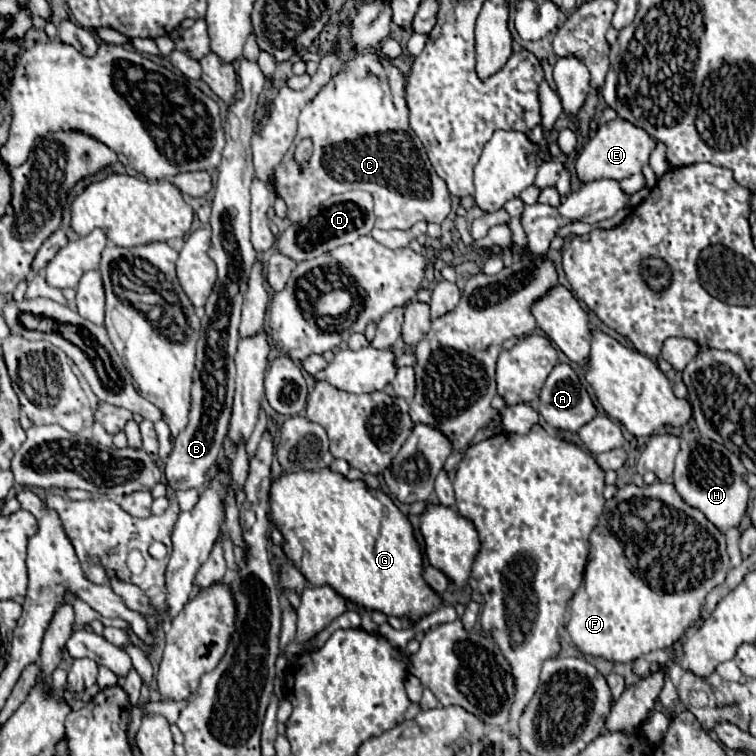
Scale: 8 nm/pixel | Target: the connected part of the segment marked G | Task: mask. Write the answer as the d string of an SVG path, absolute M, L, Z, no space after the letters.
M321 467L317 471L281 473L281 477L271 483L269 505L269 521L285 539L285 557L311 585L331 585L345 599L395 617L409 615L411 619L421 619L439 607L439 597L423 581L423 555L413 537L413 527L381 489L369 489L363 481L349 481L329 467Z

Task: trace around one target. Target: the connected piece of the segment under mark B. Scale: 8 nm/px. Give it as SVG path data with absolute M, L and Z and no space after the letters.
M241 57L239 61L239 83L245 93L241 101L235 101L227 111L225 129L225 149L223 159L219 165L219 177L215 185L215 199L213 199L213 213L211 213L211 229L213 229L213 249L209 257L217 263L219 277L217 283L207 299L205 317L201 319L201 337L197 343L197 369L193 375L193 389L191 389L191 411L189 411L189 425L183 433L177 435L173 443L173 451L167 459L165 477L167 485L173 491L181 489L197 489L205 485L207 473L223 449L223 441L229 427L229 415L233 409L233 395L235 395L235 363L233 355L239 341L239 317L241 317L241 301L247 289L247 277L251 273L251 265L257 259L257 251L249 243L249 187L255 179L253 161L251 161L251 137L257 127L257 105L259 95L265 87L265 77L257 63L247 61Z

